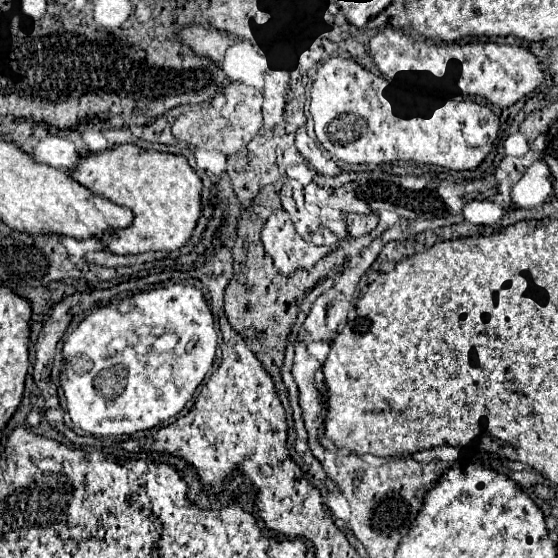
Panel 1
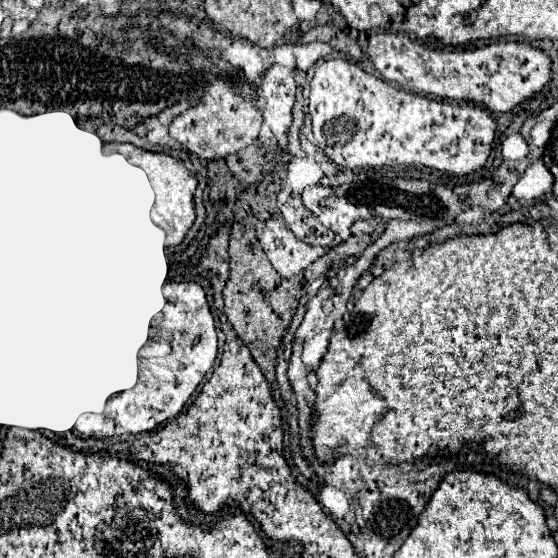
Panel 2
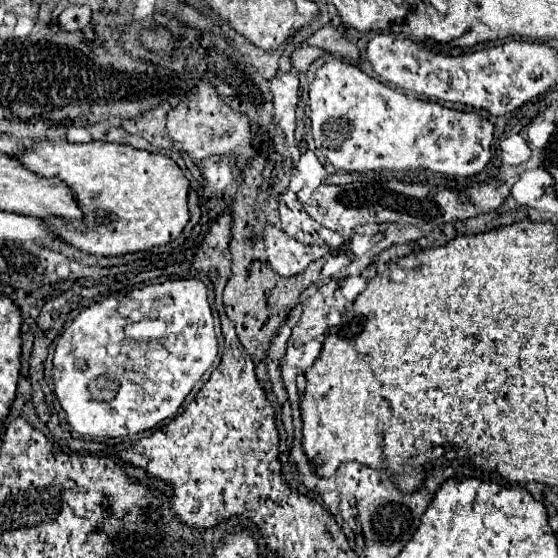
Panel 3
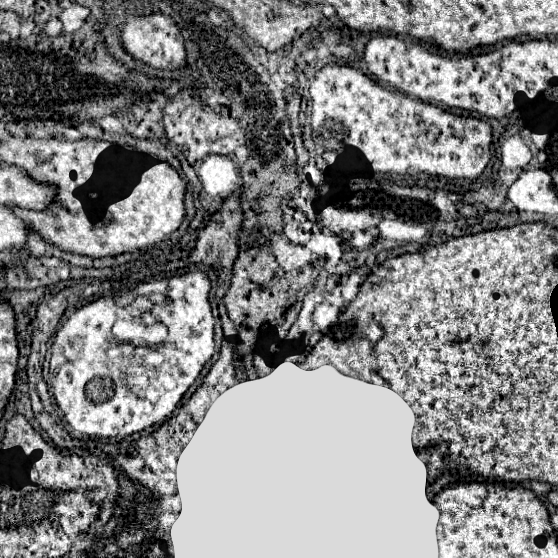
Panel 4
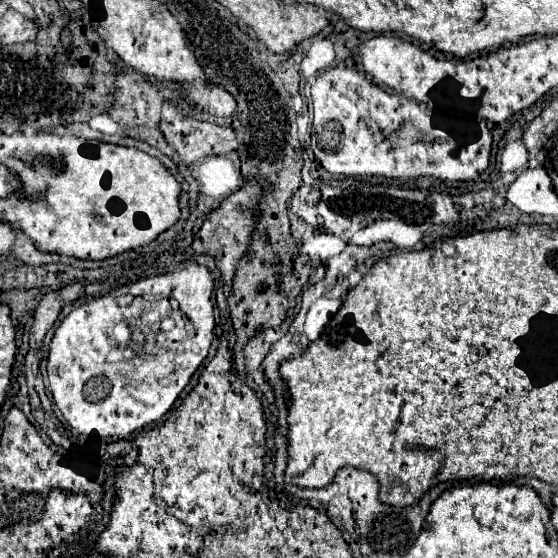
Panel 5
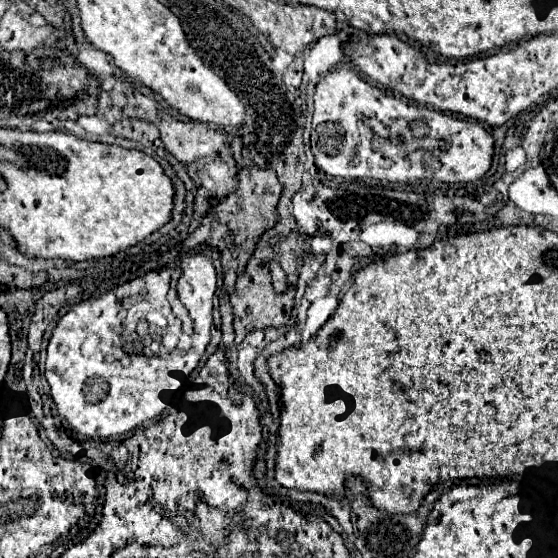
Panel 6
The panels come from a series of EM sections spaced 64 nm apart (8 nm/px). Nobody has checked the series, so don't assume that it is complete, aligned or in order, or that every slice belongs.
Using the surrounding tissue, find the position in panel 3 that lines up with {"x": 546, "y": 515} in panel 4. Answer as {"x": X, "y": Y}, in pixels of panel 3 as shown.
{"x": 546, "y": 515}

